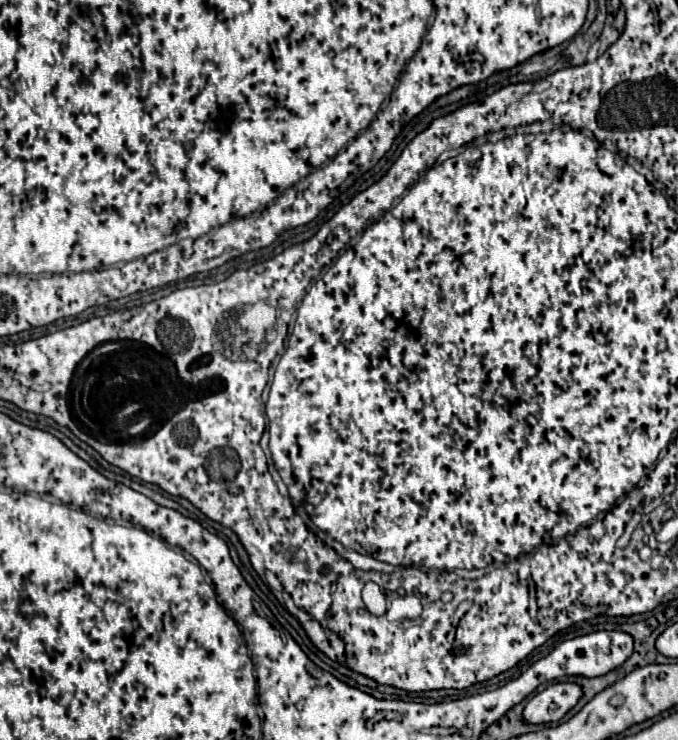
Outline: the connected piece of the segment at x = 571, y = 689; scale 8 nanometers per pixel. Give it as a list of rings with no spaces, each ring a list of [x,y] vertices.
[[[572,682],[552,684],[528,700],[522,712],[522,720],[526,720],[528,724],[558,722],[570,708],[576,706],[580,696],[582,690],[578,684]]]

